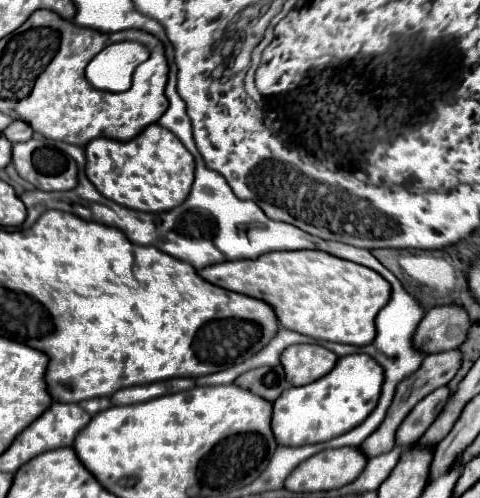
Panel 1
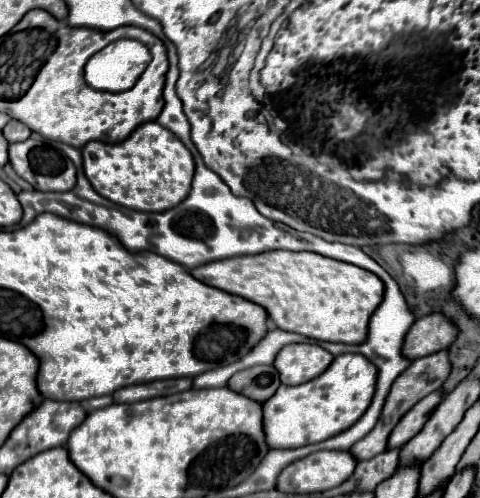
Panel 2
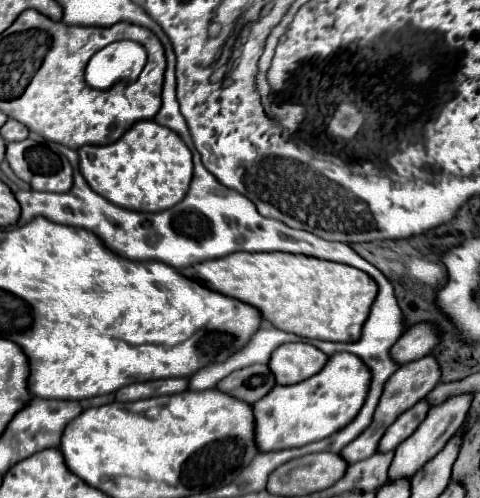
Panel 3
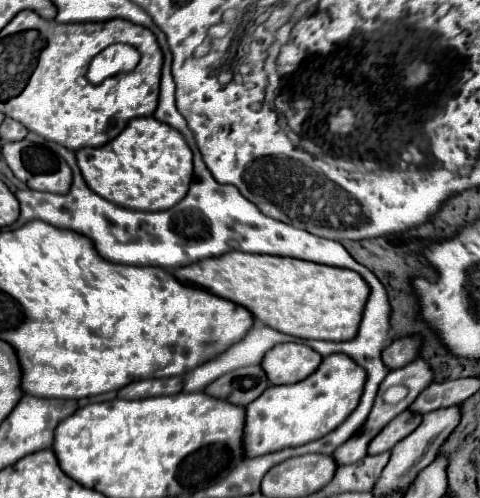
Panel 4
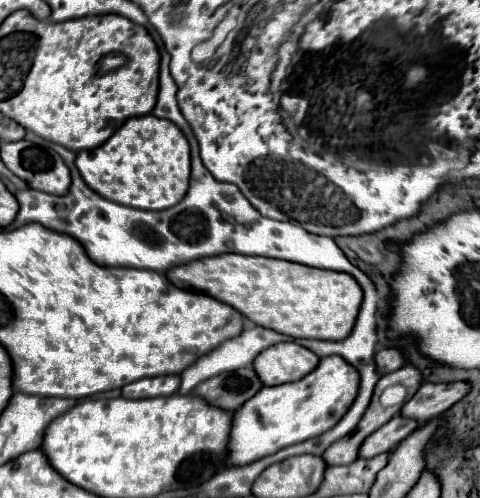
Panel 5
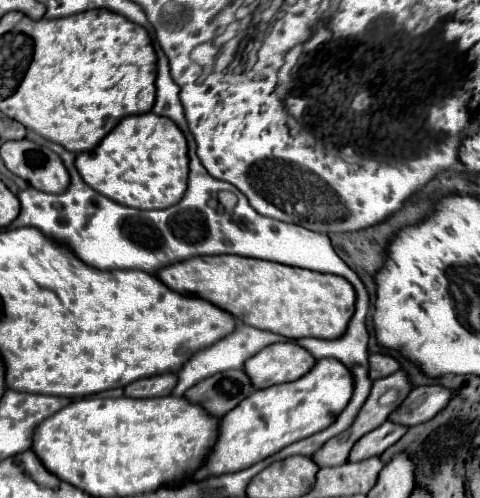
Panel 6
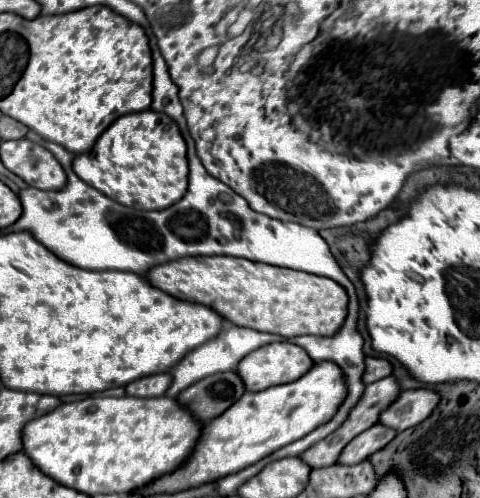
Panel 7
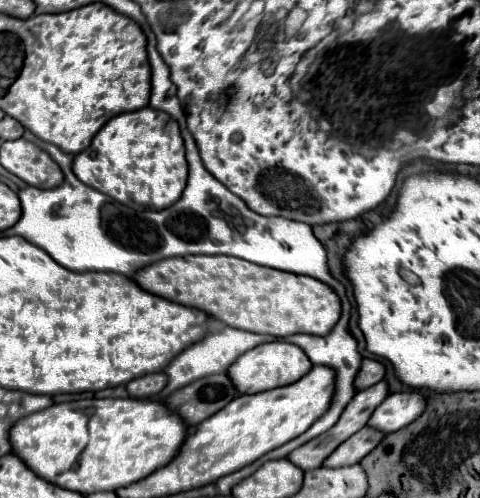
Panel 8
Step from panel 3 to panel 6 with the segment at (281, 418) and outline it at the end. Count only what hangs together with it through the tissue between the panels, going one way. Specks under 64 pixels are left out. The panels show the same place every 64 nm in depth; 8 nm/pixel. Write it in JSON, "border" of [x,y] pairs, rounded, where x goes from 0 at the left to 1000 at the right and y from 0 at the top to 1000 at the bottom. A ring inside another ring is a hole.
{"border":[[[696,719],[663,723],[638,755],[613,767],[525,787],[517,803],[504,803],[492,819],[483,819],[483,827],[475,827],[475,835],[458,839],[454,892],[442,896],[442,908],[433,908],[425,940],[417,940],[417,948],[400,956],[400,964],[417,968],[438,956],[508,944],[575,912],[575,904],[613,892],[629,880],[642,880],[654,867],[667,867],[671,859],[683,859],[717,823],[717,811],[725,811],[729,799],[733,751],[717,731],[708,731]]]}

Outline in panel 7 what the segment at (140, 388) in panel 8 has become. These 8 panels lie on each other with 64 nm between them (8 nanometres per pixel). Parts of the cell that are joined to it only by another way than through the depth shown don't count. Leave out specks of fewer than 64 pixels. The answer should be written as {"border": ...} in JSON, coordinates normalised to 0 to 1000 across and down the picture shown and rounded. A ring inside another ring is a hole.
{"border":[[[325,751],[325,755],[300,755],[292,763],[279,763],[263,775],[267,795],[292,795],[292,799],[313,799],[313,795],[342,795],[358,767],[354,751]]]}

